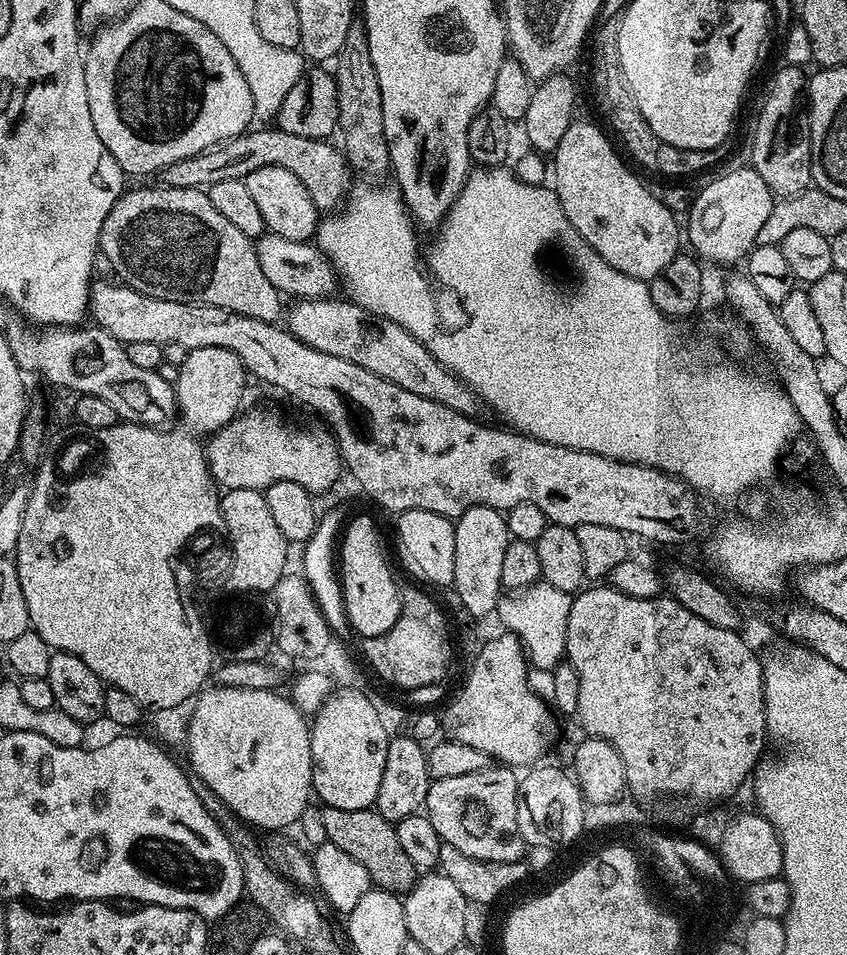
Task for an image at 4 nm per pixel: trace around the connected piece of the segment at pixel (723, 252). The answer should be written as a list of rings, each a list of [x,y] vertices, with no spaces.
[[[752,167],[736,168],[733,172],[728,172],[725,176],[720,176],[717,180],[712,180],[704,189],[695,193],[695,200],[686,213],[688,228],[686,224],[686,240],[692,243],[691,251],[695,253],[701,261],[709,260],[712,264],[732,264],[735,260],[743,261],[748,253],[756,247],[758,230],[762,230],[762,225],[766,223],[766,218],[770,218],[770,210],[774,203],[774,197],[770,186],[762,182],[762,178]]]

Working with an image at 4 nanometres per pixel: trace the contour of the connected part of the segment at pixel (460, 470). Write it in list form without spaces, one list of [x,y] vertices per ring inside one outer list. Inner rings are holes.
[[[100,278],[88,289],[88,312],[96,319],[93,320],[95,327],[104,328],[125,346],[130,342],[154,342],[161,346],[175,342],[190,350],[218,346],[238,354],[249,377],[257,376],[262,383],[293,396],[308,408],[317,408],[324,415],[323,423],[336,441],[347,475],[349,472],[357,486],[391,514],[430,510],[434,514],[458,518],[466,509],[479,504],[507,510],[510,506],[518,506],[518,502],[534,502],[551,523],[567,528],[576,529],[583,524],[610,526],[629,537],[641,536],[660,544],[684,544],[700,532],[701,497],[679,476],[645,464],[628,464],[602,454],[542,442],[504,426],[491,428],[488,424],[479,424],[479,419],[464,416],[430,398],[410,394],[410,390],[402,390],[402,386],[386,382],[386,378],[378,378],[378,374],[370,374],[370,370],[362,370],[362,366],[354,366],[354,362],[346,362],[346,358],[322,354],[322,350],[298,342],[287,327],[271,320],[246,318],[246,314],[234,314],[218,306],[150,298],[150,294],[142,294],[125,284],[107,283],[110,283],[107,279]]]

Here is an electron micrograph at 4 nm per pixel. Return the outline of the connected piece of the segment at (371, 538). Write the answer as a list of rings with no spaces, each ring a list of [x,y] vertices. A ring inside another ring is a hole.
[[[356,516],[347,521],[346,527],[342,532],[342,539],[338,544],[338,579],[344,590],[344,612],[348,615],[348,623],[353,633],[357,632],[360,638],[367,638],[370,636],[377,636],[378,634],[386,634],[386,630],[390,630],[390,626],[394,626],[394,622],[400,613],[400,589],[398,587],[398,580],[392,577],[392,568],[388,565],[388,560],[384,557],[384,548],[380,545],[380,532],[376,529],[376,524],[368,516]]]

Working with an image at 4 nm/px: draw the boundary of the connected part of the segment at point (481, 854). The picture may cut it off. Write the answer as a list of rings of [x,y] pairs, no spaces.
[[[489,766],[474,774],[433,780],[423,811],[443,843],[470,854],[470,858],[486,862],[524,860],[526,845],[518,830],[517,783],[517,773],[507,766]]]

